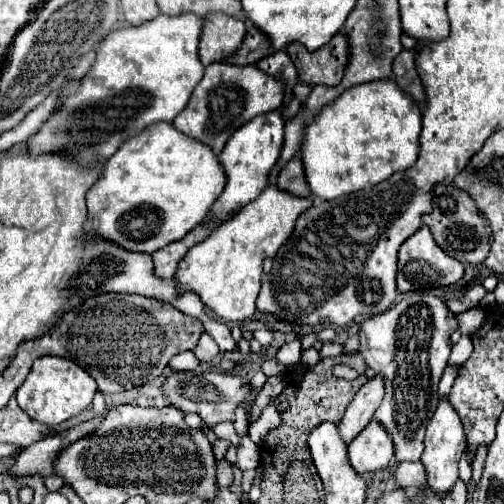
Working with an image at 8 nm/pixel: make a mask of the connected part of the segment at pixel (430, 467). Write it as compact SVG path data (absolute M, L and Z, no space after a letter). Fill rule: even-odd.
M448 398L440 400L436 412L434 412L434 418L430 420L430 426L426 428L426 438L424 438L424 452L422 452L422 458L420 462L424 464L426 468L426 484L424 488L430 490L432 494L436 496L446 496L456 480L458 480L458 462L466 450L466 436L464 436L464 428L462 428L462 422L460 418L454 414L454 408L450 406Z

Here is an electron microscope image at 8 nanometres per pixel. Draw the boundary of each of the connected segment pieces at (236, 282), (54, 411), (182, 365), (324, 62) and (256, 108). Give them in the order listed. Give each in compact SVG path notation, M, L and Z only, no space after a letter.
M270 184L242 214L224 222L206 240L188 250L174 274L178 292L194 292L206 308L228 322L250 320L256 312L264 256L278 252L282 242L290 236L290 230L294 230L298 214L308 206L312 206L310 198L286 198L282 190L274 190L274 184Z
M42 356L34 360L30 374L26 376L24 384L16 390L16 400L32 420L54 428L60 422L86 410L92 404L94 394L96 394L96 382L76 362L58 356Z
M182 352L182 354L176 354L170 362L168 362L168 368L170 370L196 370L200 366L198 358L192 354L192 352Z
M336 34L314 52L308 52L302 44L290 44L286 52L298 70L298 82L308 86L336 86L348 64L348 40L344 34Z
M214 62L206 68L204 78L194 88L188 106L174 118L174 128L182 134L206 144L218 156L228 142L228 138L252 120L258 114L266 114L278 110L284 102L284 86L280 80L264 74L256 66L228 66L222 62Z

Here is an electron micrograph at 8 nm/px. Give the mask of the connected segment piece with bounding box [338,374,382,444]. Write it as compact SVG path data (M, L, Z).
M378 374L358 390L354 400L346 408L344 418L338 424L338 432L344 444L350 444L360 434L360 430L366 428L380 402L382 402L382 376Z

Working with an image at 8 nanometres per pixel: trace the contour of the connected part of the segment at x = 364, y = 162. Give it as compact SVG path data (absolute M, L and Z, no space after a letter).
M394 80L358 84L306 122L300 158L310 192L322 200L374 186L410 168L420 154L420 110Z

